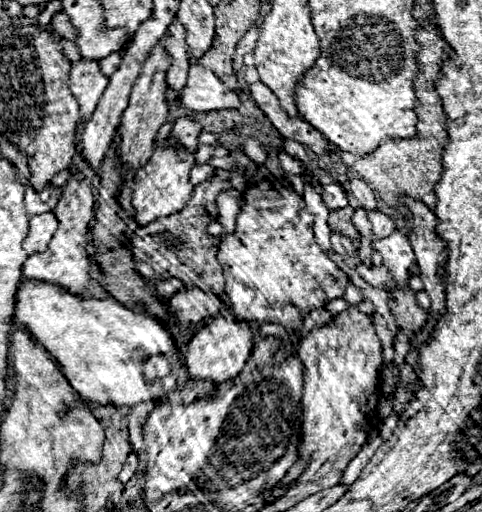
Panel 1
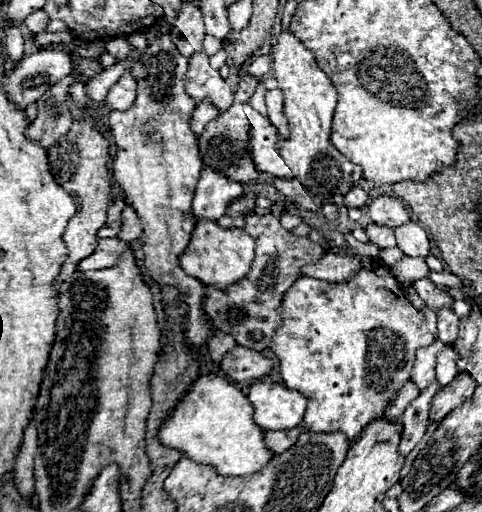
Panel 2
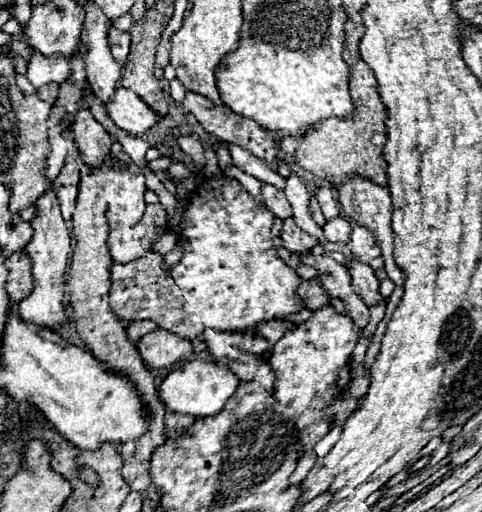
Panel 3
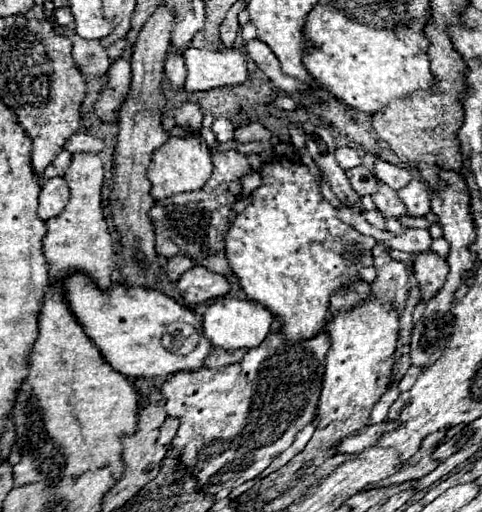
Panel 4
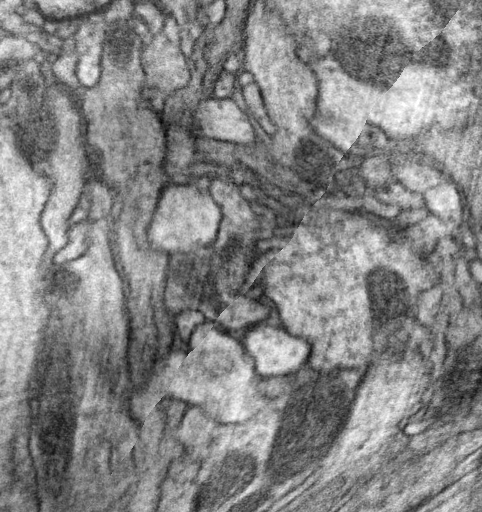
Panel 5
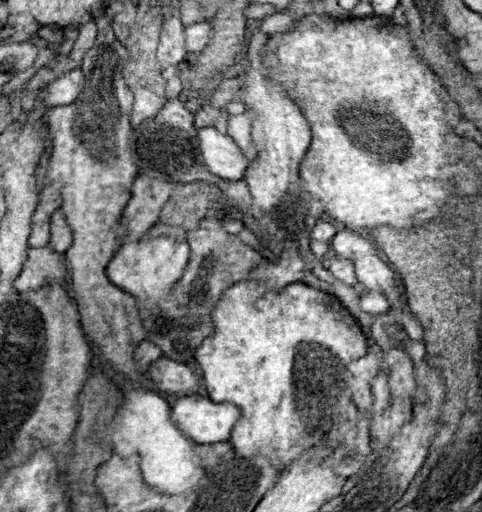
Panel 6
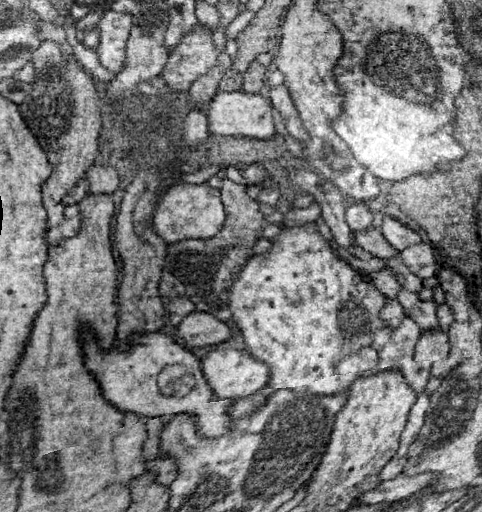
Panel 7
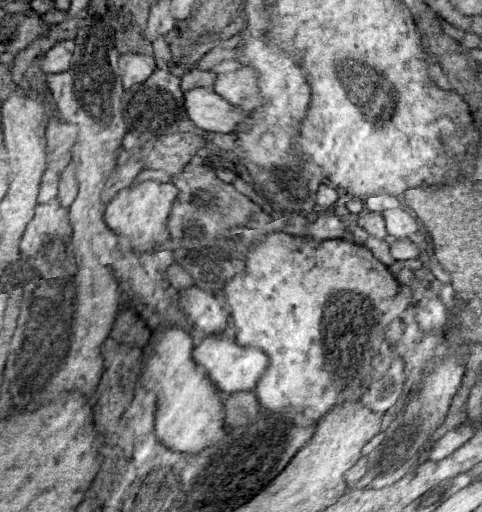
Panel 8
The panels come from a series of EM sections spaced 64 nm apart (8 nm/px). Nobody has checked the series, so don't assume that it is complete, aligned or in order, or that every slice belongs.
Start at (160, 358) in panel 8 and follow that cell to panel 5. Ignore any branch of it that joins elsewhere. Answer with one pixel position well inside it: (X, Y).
(231, 398)

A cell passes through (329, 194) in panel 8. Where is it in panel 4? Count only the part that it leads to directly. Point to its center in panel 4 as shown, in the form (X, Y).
(347, 158)

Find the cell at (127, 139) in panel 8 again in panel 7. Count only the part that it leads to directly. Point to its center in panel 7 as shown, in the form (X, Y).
(196, 130)

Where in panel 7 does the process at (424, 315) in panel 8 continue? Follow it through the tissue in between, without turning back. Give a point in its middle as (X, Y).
(424, 313)

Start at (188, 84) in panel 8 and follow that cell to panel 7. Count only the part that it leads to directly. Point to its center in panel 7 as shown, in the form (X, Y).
(254, 76)

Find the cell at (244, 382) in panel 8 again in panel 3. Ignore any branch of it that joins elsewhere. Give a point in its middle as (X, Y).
(202, 388)

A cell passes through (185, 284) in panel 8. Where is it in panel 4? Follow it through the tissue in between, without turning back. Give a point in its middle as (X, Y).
(177, 266)

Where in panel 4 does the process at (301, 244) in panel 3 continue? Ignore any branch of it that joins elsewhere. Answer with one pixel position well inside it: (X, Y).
(365, 184)

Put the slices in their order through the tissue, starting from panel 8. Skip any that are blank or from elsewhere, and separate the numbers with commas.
8, 6, 2, 5, 7, 4, 1, 3

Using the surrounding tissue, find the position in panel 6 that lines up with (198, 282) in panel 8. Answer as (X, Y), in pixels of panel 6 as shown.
(169, 354)

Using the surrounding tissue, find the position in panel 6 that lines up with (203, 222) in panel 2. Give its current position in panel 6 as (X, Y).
(137, 226)

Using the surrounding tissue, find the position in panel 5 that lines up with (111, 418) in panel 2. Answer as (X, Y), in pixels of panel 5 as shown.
(97, 395)

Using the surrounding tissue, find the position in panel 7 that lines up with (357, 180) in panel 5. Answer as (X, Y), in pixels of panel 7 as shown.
(341, 217)

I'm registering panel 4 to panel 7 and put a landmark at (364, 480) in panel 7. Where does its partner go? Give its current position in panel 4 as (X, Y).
(357, 424)

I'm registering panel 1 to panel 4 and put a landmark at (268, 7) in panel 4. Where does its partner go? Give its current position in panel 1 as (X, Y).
(272, 50)

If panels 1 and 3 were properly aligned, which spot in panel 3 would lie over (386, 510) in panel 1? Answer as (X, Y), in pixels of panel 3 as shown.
(361, 485)

